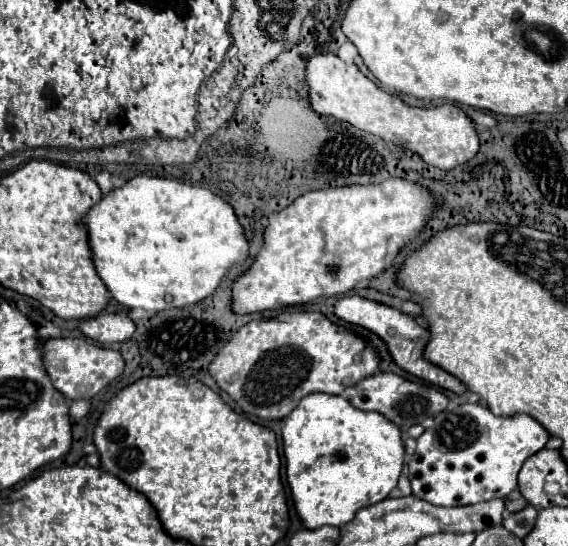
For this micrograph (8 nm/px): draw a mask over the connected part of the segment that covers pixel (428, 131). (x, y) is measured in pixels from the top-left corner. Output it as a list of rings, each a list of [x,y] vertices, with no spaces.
[[[314,55],[306,67],[306,81],[310,85],[310,107],[320,115],[332,115],[348,121],[356,129],[368,131],[420,155],[426,163],[444,171],[464,165],[480,151],[480,139],[474,121],[456,105],[444,103],[440,107],[410,107],[396,95],[380,89],[372,79],[364,77],[356,65],[346,65],[338,55]]]

